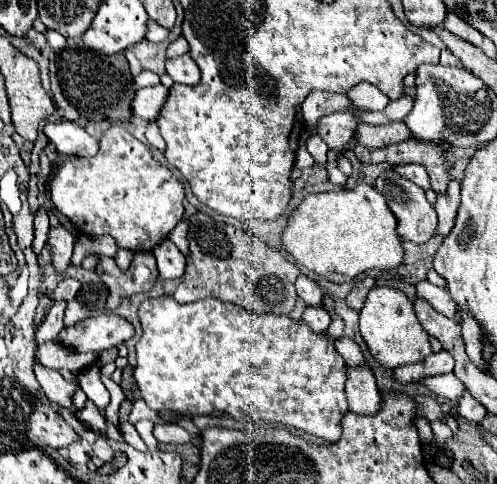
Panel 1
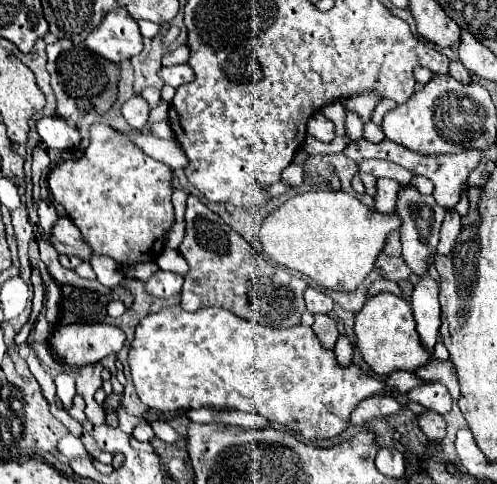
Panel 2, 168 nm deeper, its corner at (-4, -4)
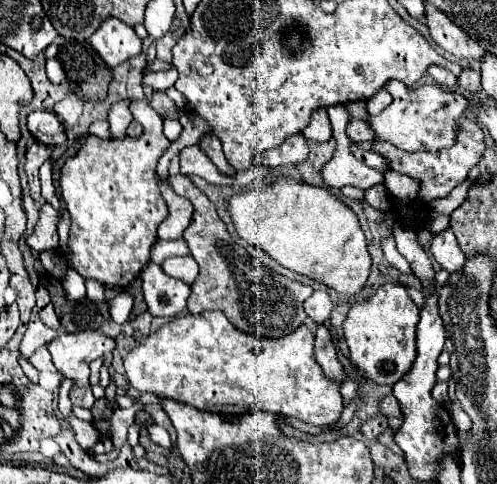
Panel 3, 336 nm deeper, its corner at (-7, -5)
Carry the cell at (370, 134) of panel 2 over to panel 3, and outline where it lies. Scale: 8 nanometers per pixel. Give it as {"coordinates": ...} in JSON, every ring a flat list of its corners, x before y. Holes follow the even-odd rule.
{"coordinates":[[351,118,347,124,347,136,353,142,365,142,365,140,371,140,371,130,367,130,367,124,363,120]]}

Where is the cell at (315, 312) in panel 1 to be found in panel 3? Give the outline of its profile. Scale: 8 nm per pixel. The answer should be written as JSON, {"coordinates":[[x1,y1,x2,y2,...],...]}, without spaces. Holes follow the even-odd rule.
{"coordinates":[[323,324,317,326,317,334,315,334,315,360,327,378,335,380,337,384,345,382,345,372,337,360,337,352,335,352,331,334]]}

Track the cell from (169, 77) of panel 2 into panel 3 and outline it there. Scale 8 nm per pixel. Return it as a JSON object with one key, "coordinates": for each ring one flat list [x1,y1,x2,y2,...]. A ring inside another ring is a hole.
{"coordinates":[[171,68,171,70,165,70,165,72,149,72,141,78,141,84,143,86,149,86,153,90,167,90,175,84,177,80,177,70]]}

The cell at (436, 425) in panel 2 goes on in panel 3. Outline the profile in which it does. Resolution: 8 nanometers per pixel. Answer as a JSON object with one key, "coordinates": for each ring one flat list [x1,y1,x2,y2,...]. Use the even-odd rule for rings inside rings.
{"coordinates":[[389,394,389,396,385,396,381,402,379,402,379,412,383,414,383,416,387,416,387,418,401,418,401,414,399,414,399,404,395,402,395,398]]}

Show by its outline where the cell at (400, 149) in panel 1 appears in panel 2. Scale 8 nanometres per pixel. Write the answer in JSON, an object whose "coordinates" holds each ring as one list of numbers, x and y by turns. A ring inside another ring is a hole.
{"coordinates":[[360,139,360,141,354,141,350,143,346,149,344,149,346,157,360,163,360,157,374,157,374,159,386,159,386,161,392,161,396,165,402,165,404,169,412,171,414,175,424,175,428,177,432,183,434,183,434,199,440,207,446,207,446,209,452,209,458,199,460,199,460,191,462,187,466,185,466,179,470,175,470,171,478,165,480,161,480,151,468,151,468,153,458,153,458,155,442,155,442,153,416,153,416,151,410,151,410,149,404,149,404,145,396,145,394,141,382,141,382,143,368,143,366,139]]}

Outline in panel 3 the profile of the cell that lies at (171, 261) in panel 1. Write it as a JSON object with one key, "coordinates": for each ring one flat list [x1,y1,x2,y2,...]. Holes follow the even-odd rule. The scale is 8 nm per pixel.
{"coordinates":[[153,262,143,268,141,278,151,316,175,316,187,308,187,298,191,294,189,284,167,278,167,274,163,274,163,270]]}

